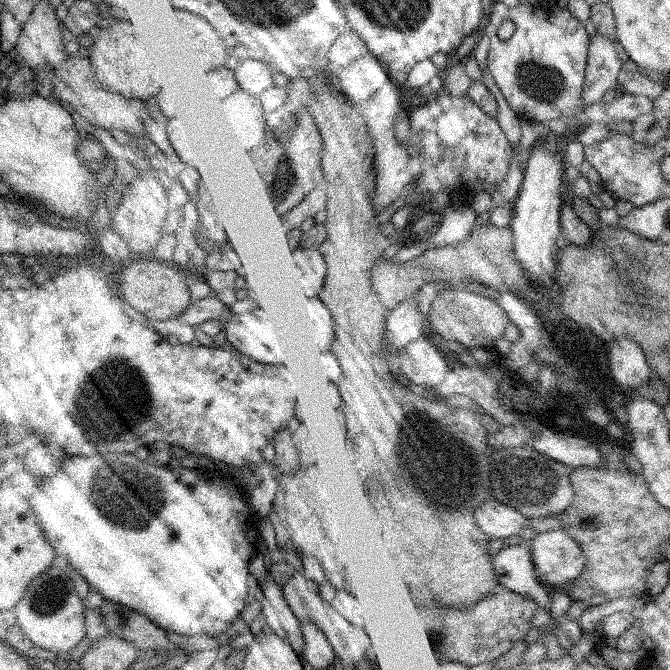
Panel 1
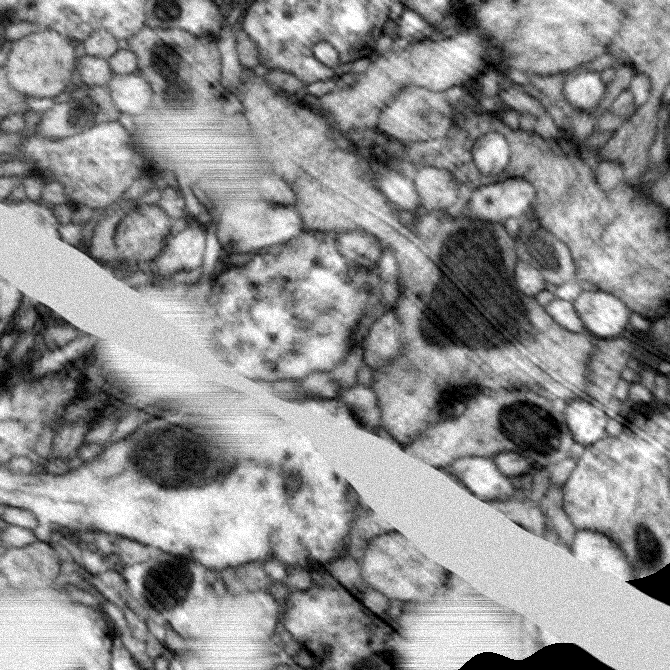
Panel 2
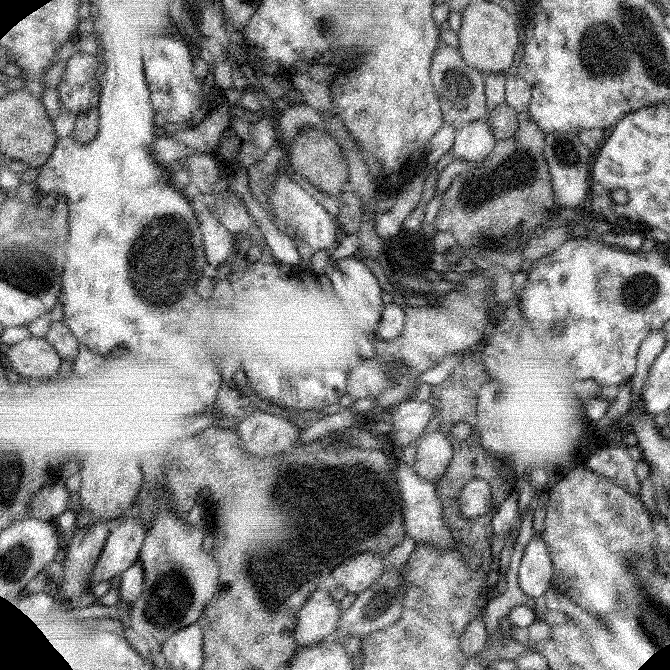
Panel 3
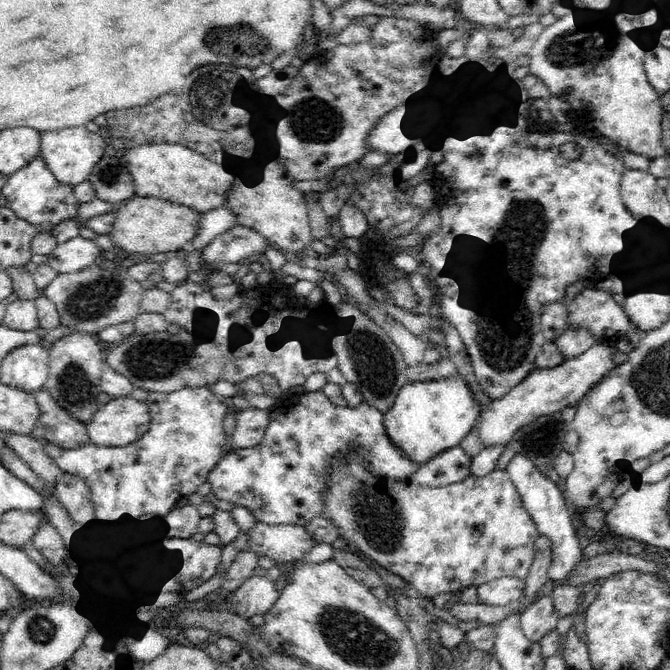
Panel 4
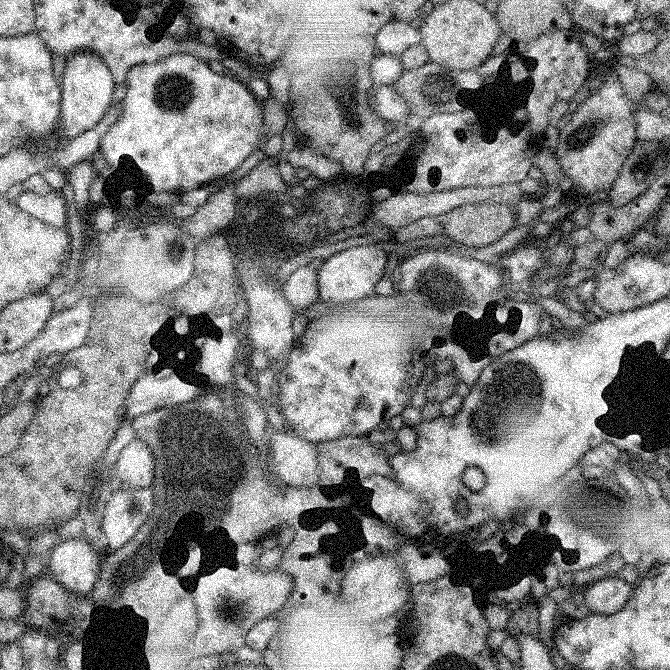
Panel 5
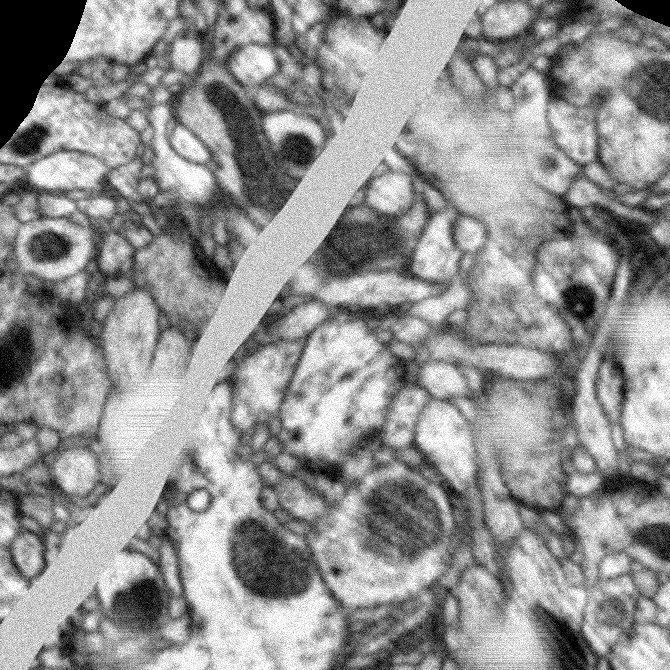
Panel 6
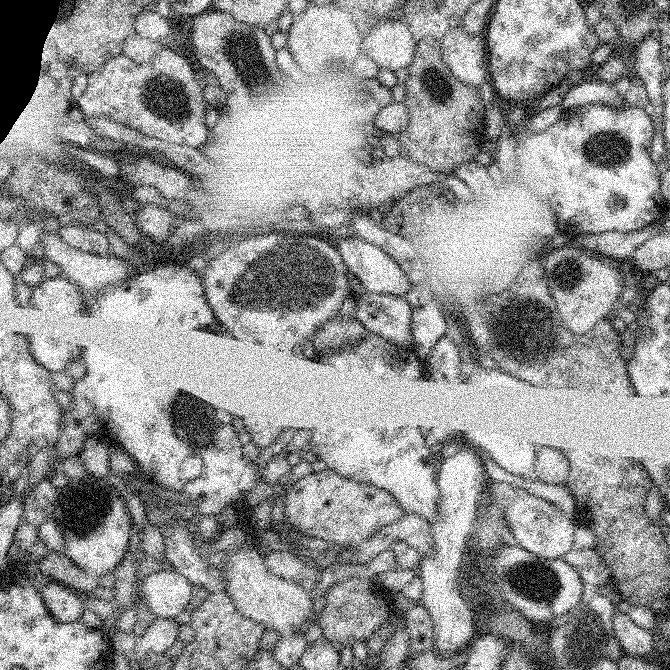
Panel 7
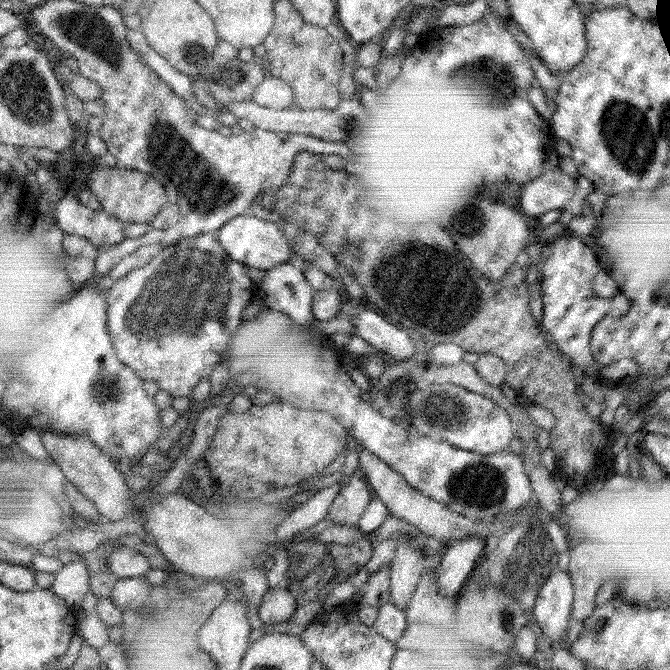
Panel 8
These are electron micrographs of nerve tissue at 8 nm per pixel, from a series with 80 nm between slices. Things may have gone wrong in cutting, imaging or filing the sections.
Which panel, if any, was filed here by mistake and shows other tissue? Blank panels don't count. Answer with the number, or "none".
4

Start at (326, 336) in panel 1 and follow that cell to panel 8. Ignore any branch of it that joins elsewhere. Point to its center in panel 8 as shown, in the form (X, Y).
(261, 244)

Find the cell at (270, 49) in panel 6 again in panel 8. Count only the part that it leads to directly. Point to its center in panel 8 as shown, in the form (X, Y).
(553, 608)

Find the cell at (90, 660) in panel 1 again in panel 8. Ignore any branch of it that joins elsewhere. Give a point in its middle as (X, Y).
(126, 563)

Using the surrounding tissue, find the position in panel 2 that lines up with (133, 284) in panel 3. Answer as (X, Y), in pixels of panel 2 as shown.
(196, 481)

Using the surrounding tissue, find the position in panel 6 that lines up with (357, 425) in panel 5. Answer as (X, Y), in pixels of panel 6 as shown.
(288, 399)

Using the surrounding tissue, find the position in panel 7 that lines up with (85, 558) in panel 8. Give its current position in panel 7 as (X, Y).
(132, 588)

